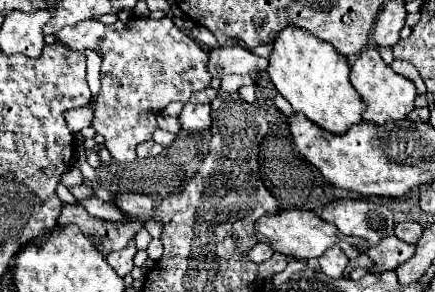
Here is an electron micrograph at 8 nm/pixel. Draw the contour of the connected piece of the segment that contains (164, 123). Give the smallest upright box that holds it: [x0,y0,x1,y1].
[159,113,181,133]

